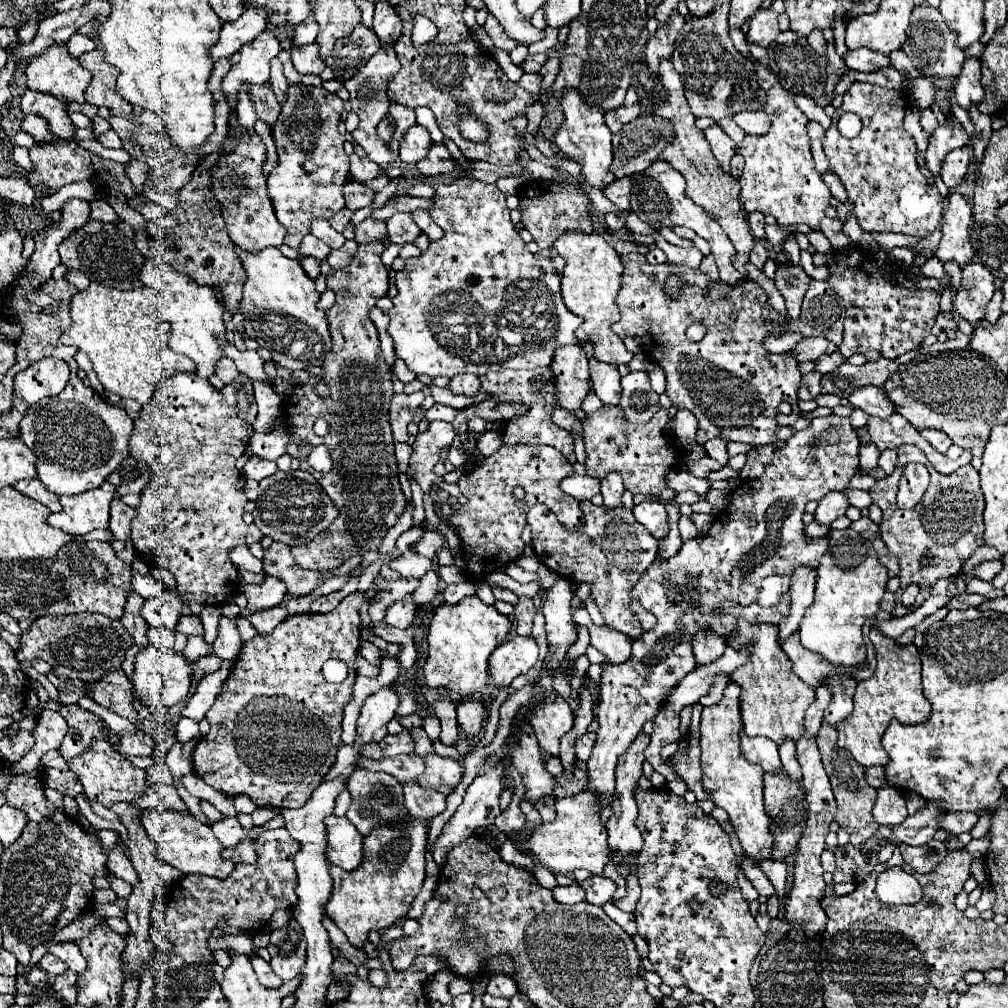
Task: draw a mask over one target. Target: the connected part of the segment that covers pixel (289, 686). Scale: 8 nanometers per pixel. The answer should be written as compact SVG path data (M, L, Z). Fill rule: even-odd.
M366 592L348 594L328 614L288 616L270 634L254 636L242 646L230 678L218 700L206 712L210 732L194 748L194 772L218 792L236 796L248 794L258 808L300 808L318 788L336 760L342 732L342 712L352 698L356 678L354 658L360 644L360 606ZM328 658L340 658L348 666L348 678L342 684L330 684L322 676L322 664Z

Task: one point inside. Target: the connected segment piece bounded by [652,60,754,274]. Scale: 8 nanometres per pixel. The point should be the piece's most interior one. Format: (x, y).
(710, 187)

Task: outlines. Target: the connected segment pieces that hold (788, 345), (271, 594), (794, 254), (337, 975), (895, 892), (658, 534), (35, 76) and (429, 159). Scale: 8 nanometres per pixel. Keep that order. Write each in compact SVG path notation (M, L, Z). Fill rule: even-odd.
M799 332L786 333L780 338L772 338L768 336L764 340L764 348L768 352L776 352L776 354L784 354L784 352L790 352L798 342L802 340L802 335Z
M266 576L262 586L246 586L244 596L248 598L248 610L252 612L278 606L286 596L284 582L276 580L274 576Z
M791 234L784 241L784 249L790 254L790 260L793 264L800 263L800 248L794 234Z
M334 958L334 964L332 964L332 982L340 982L342 976L348 976L348 974L356 974L356 966L352 966L346 958Z
M894 866L878 876L876 894L886 904L914 904L922 898L922 888L912 874Z
M642 502L634 510L636 520L656 538L664 538L668 534L668 514L666 508L658 502Z
M52 44L40 56L32 56L26 76L30 90L64 96L66 102L84 102L84 90L90 84L92 72L80 66L66 44Z
M432 144L428 156L424 160L416 162L416 166L422 176L440 176L440 174L466 176L464 170L448 156L448 148L442 144Z

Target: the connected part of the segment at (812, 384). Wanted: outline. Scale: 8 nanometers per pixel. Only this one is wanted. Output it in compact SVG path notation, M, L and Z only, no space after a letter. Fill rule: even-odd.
M816 370L804 374L800 390L798 390L798 398L800 400L816 400L820 396L820 390L822 390L820 380L822 380L822 374Z

